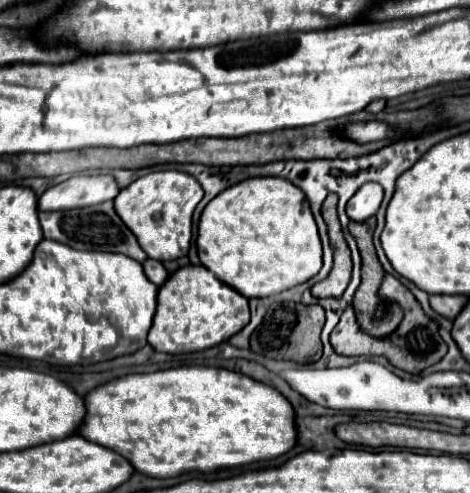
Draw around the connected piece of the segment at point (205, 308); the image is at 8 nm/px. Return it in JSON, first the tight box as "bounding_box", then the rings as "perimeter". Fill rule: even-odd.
{"bounding_box":[149,265,249,353],"perimeter":[[[187,265],[177,269],[159,289],[157,311],[149,329],[149,345],[163,353],[193,353],[215,347],[249,323],[247,299],[219,281],[215,273],[203,265]]]}

